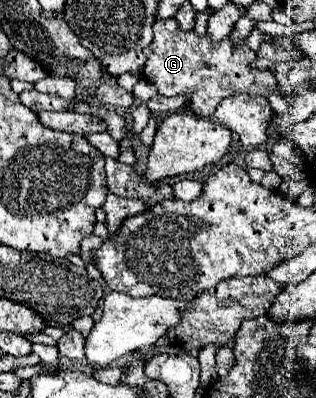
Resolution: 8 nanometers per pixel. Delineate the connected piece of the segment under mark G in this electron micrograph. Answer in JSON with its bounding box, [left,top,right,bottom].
[143,17,279,117]

